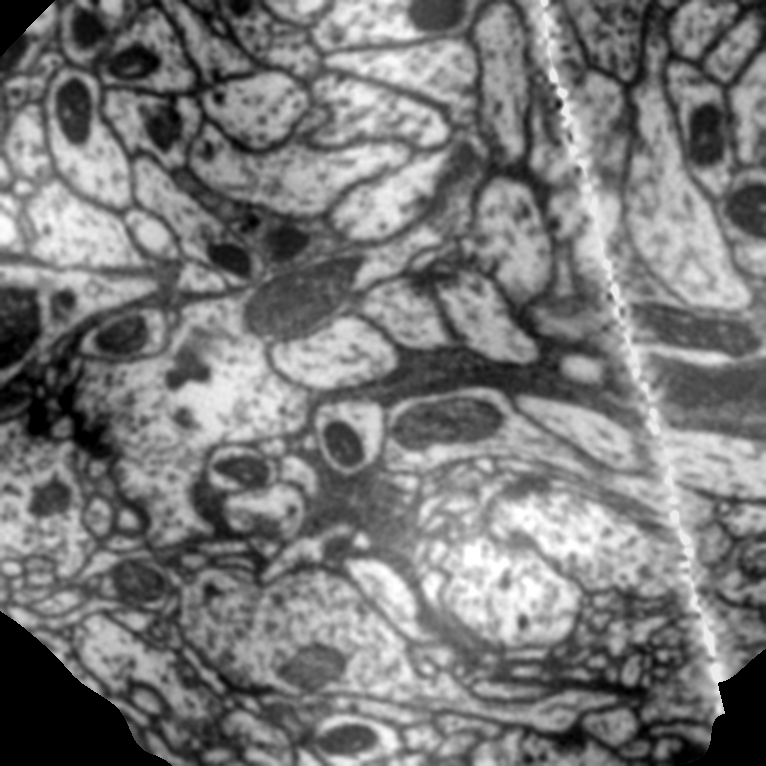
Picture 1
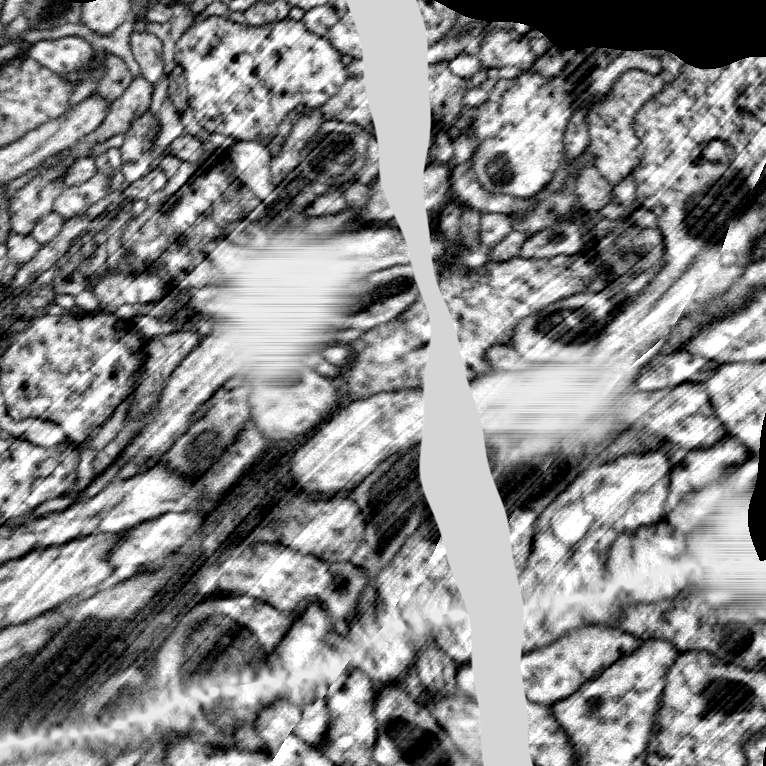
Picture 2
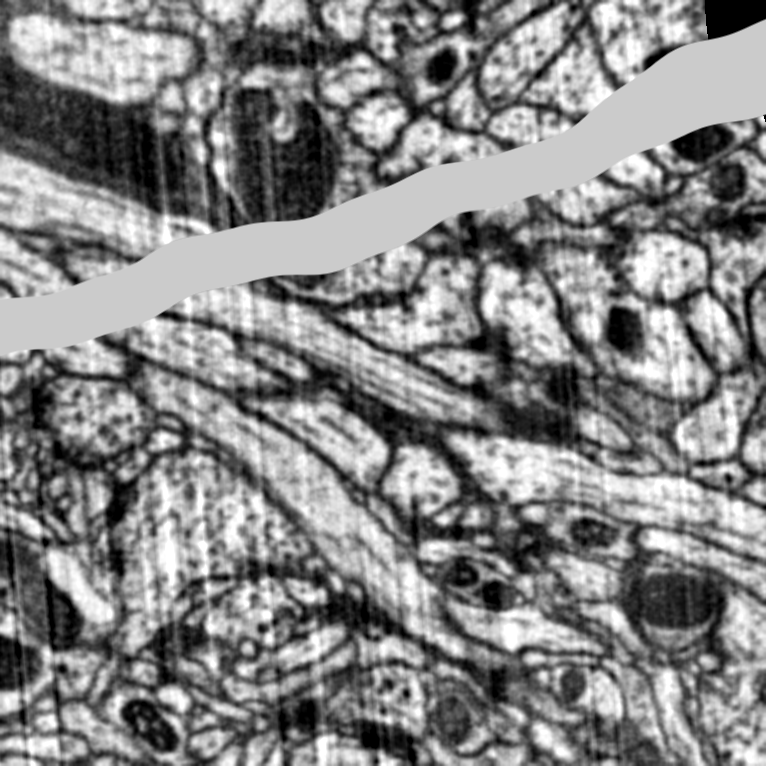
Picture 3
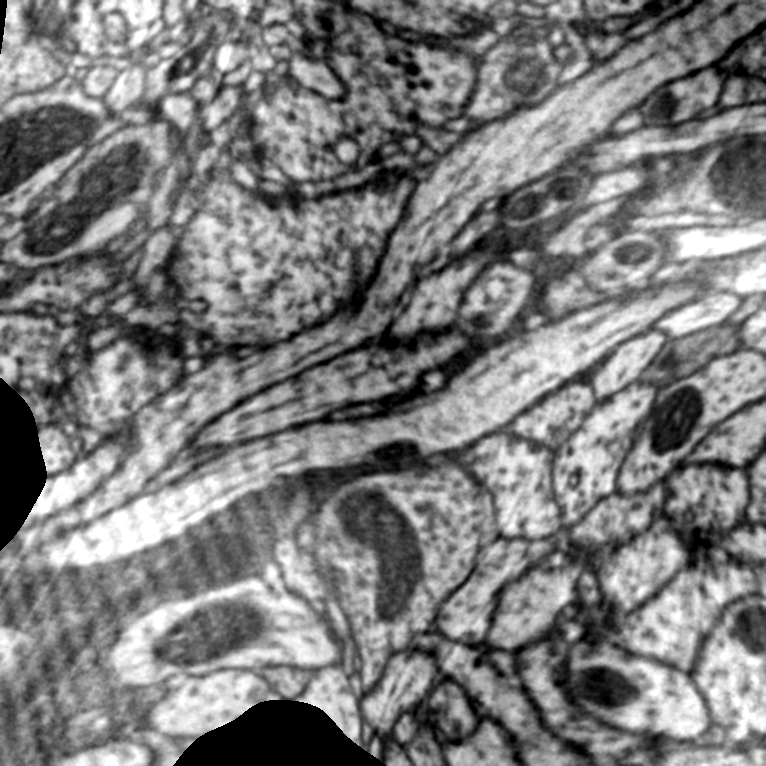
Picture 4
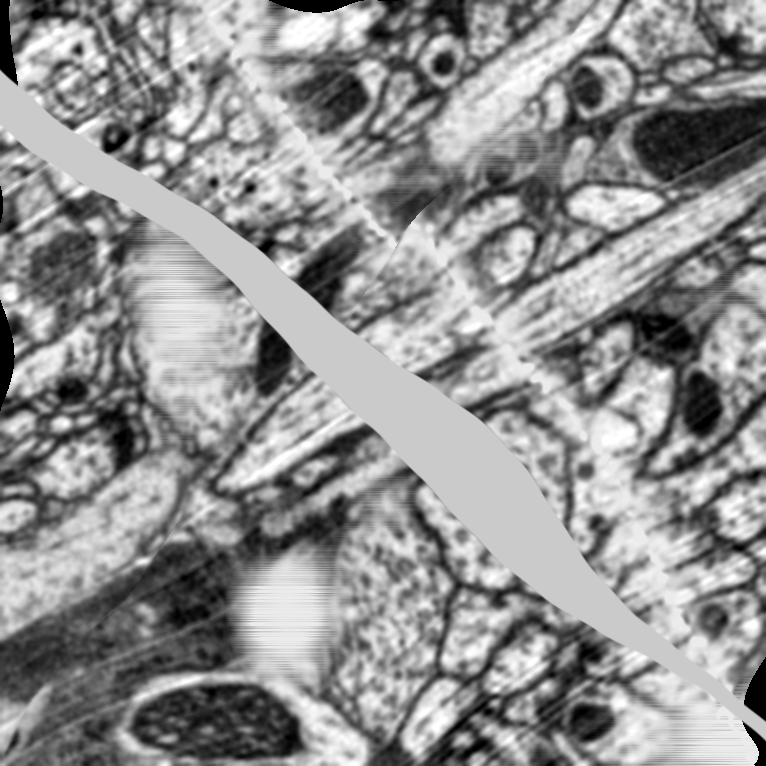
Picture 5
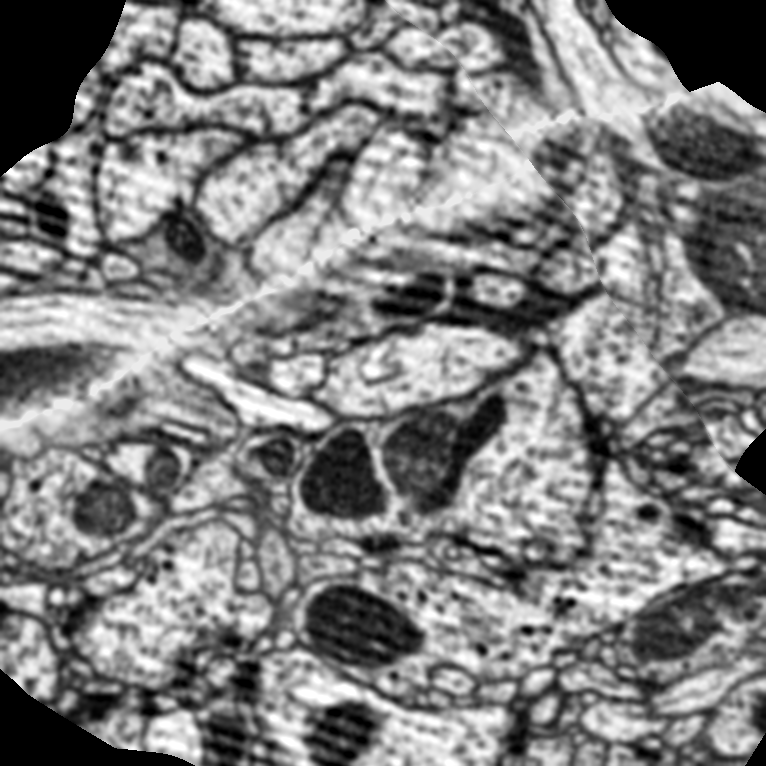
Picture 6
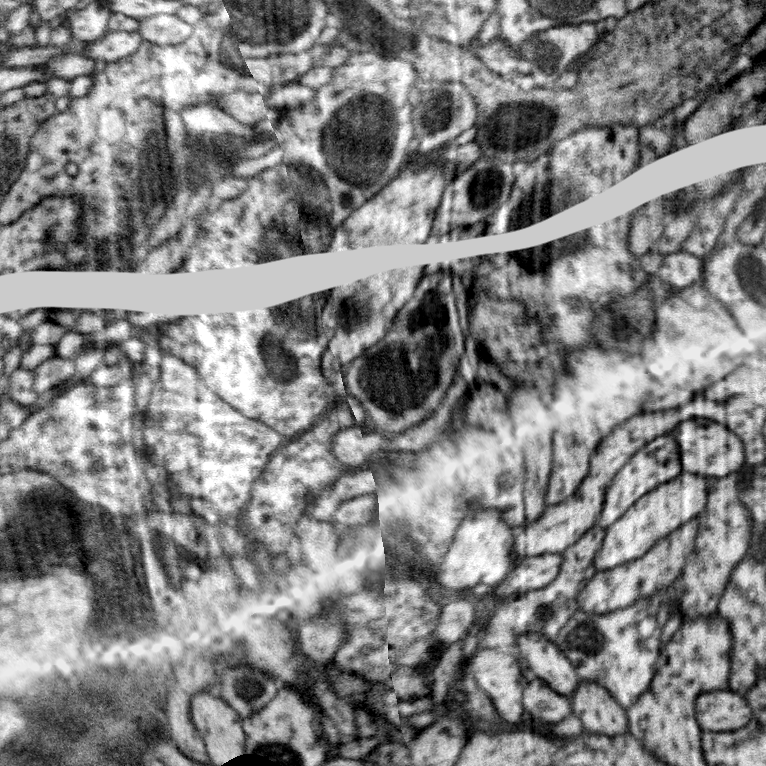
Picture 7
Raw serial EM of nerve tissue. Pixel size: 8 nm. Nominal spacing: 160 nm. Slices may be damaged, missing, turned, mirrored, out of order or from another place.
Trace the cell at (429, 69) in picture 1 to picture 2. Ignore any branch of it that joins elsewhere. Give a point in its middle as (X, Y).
(547, 677)

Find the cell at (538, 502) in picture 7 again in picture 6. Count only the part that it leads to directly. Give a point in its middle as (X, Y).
(284, 243)

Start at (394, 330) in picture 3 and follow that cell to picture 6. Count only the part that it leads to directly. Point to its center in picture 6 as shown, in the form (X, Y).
(379, 182)

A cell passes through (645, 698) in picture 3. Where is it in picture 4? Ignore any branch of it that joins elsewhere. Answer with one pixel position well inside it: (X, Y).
(739, 90)

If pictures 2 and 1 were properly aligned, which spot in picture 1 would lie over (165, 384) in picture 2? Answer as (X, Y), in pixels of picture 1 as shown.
(425, 502)

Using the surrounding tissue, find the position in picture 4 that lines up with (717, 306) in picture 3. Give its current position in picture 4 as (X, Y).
(752, 441)

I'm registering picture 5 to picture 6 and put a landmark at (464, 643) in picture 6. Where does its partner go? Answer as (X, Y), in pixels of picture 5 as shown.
(235, 167)

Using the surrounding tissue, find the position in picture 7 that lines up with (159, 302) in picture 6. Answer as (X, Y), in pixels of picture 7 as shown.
(603, 256)

